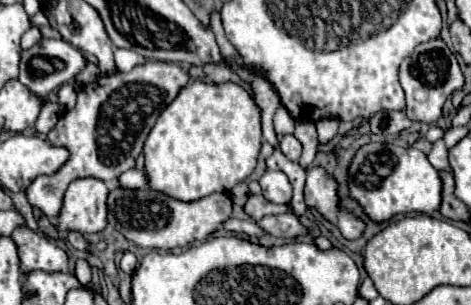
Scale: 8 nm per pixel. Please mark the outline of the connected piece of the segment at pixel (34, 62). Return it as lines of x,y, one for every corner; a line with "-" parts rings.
42,37
34,47
22,51
18,79
32,93
36,93
40,97
46,97
52,89
58,89
60,85
74,81
74,77
84,69
84,65
86,65
84,55
76,47
72,47
68,41
64,41
64,39
44,39

